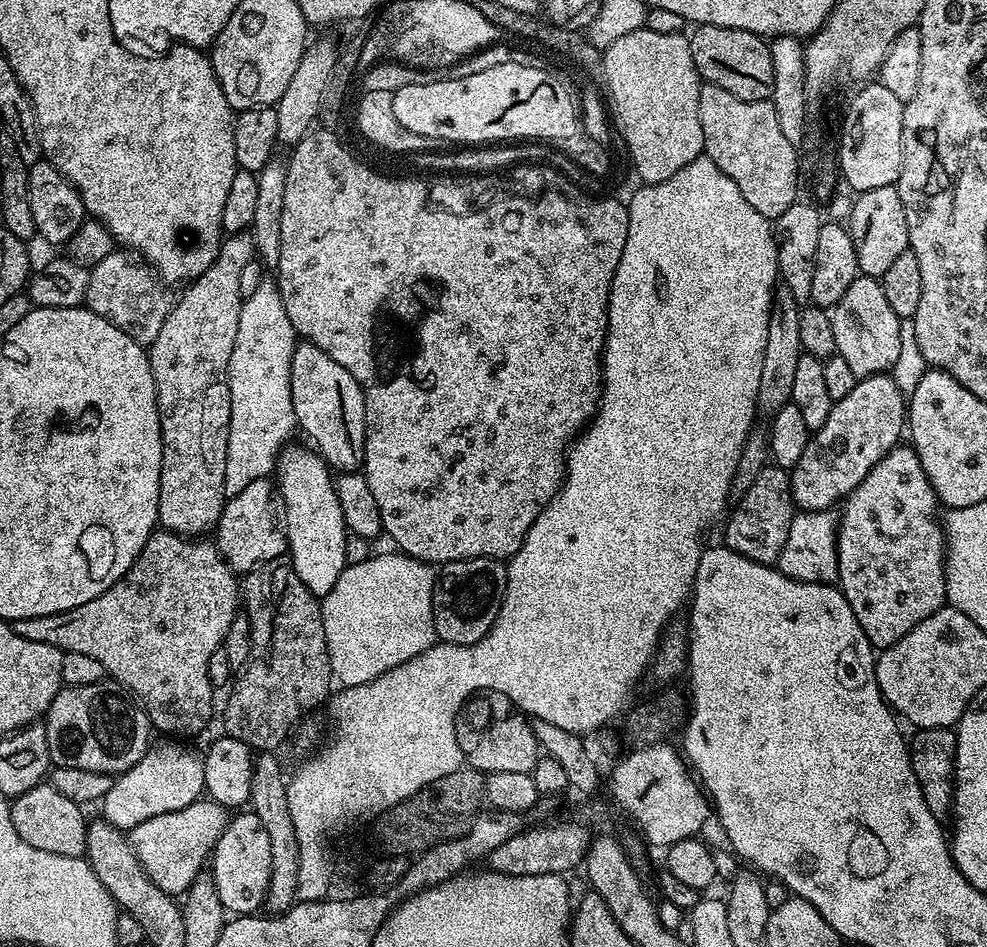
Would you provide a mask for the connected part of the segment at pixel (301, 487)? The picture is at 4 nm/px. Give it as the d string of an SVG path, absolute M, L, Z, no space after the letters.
M289 443L280 451L280 458L274 469L278 496L279 499L280 496L284 499L282 527L286 533L286 552L306 590L323 598L334 589L335 582L348 564L346 538L349 531L344 526L344 515L333 473L325 464L323 456L311 447L303 448L296 443Z

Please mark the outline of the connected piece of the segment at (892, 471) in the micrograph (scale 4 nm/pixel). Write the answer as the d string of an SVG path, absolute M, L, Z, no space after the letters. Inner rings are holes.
M892 448L873 466L860 485L843 501L844 517L838 520L836 533L836 574L838 587L844 593L858 626L877 650L889 648L898 638L910 634L922 618L930 618L948 599L944 557L946 541L941 517L936 517L938 499L915 448Z

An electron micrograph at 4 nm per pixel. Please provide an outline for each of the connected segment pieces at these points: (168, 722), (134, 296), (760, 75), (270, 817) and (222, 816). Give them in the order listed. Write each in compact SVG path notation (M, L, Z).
M157 530L148 539L146 546L142 546L142 550L130 566L130 570L126 570L126 574L122 574L122 578L118 582L114 582L114 586L110 586L110 590L98 594L98 598L90 598L90 602L82 602L82 606L74 606L74 610L62 610L58 614L42 614L38 618L22 618L11 621L12 628L22 638L30 638L30 642L46 642L46 646L54 646L63 653L86 654L97 662L102 662L105 673L115 683L121 684L124 689L131 693L140 707L147 712L149 725L155 731L157 728L160 734L167 734L172 738L192 738L188 736L198 735L212 720L214 689L208 673L210 654L214 654L214 650L222 647L230 626L242 608L242 588L238 583L237 573L228 565L228 561L221 558L219 547L213 541L211 544L210 541L204 539L208 538L189 538L180 536L177 532Z
M113 250L102 262L91 265L84 304L94 314L118 326L118 330L130 334L134 342L147 346L158 338L158 330L162 330L162 322L168 317L170 299L164 291L165 285L151 264L131 251Z
M701 24L691 30L693 32L688 36L690 58L694 58L694 66L703 83L722 86L722 90L730 90L734 98L742 98L746 102L772 99L774 62L765 37L755 36L750 30L713 24Z
M264 750L252 761L252 795L250 797L251 811L262 822L266 834L270 834L270 858L272 859L272 874L268 887L266 908L269 913L283 914L297 903L296 887L298 886L298 858L300 847L294 834L294 821L290 818L288 805L288 780L280 773L280 764L276 761L277 753Z
M201 798L184 809L172 810L149 818L130 831L132 847L142 862L146 874L166 895L183 897L196 877L205 871L222 830L228 825L229 809L223 808L211 798Z

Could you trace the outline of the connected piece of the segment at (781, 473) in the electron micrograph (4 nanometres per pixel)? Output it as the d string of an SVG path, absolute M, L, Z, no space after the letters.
M764 467L749 492L734 505L731 512L727 517L728 525L724 528L723 543L754 562L775 565L784 555L786 542L794 536L792 477L789 469Z

